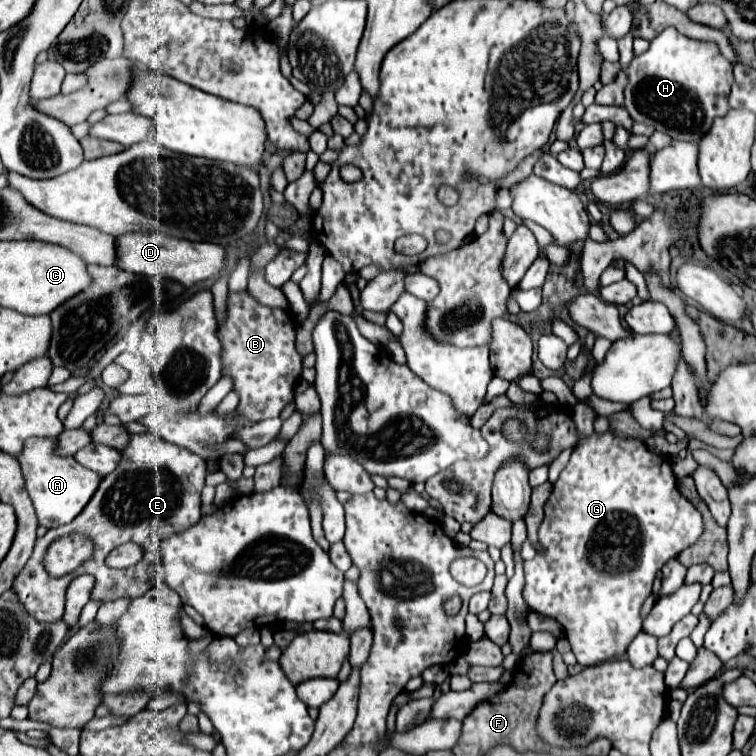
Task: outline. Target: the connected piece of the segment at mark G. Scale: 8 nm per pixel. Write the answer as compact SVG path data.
M606 432L602 436L592 434L578 448L574 448L574 452L570 456L570 462L560 472L560 478L554 482L554 490L552 490L544 510L546 510L546 514L544 514L544 520L542 520L542 524L538 528L538 544L542 546L542 552L538 552L534 556L534 560L524 562L524 576L526 576L526 584L524 584L524 590L522 590L524 602L530 606L530 610L540 612L544 616L550 616L550 618L558 620L564 626L566 638L568 638L568 642L572 646L572 652L574 652L578 664L594 666L594 664L612 660L614 656L616 658L624 656L628 644L642 630L640 606L652 594L652 582L654 582L658 570L666 564L666 560L670 560L672 556L680 554L684 548L694 544L694 540L698 540L698 536L702 534L702 516L700 516L700 512L678 492L676 476L672 472L670 460L666 460L664 456L660 456L656 452L650 452L642 440L618 438L612 432Z

